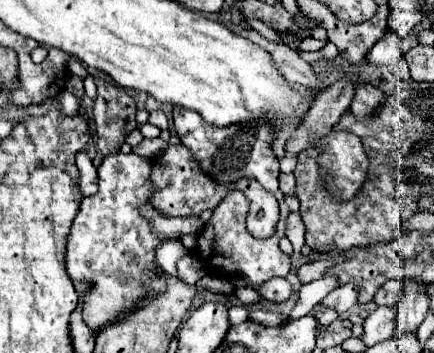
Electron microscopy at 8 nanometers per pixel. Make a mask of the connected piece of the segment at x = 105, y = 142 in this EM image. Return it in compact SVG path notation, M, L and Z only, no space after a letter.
M96 79L98 97L94 101L94 121L98 149L102 155L120 151L124 139L138 127L134 99L112 81Z

